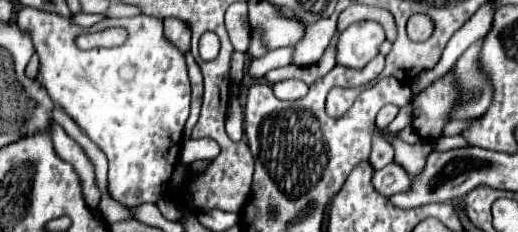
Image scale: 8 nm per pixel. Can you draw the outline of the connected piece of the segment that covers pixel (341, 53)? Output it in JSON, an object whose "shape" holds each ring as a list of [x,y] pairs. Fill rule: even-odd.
{"shape":[[[356,22],[348,26],[338,40],[336,64],[348,68],[364,68],[384,42],[384,30],[378,22]]]}

